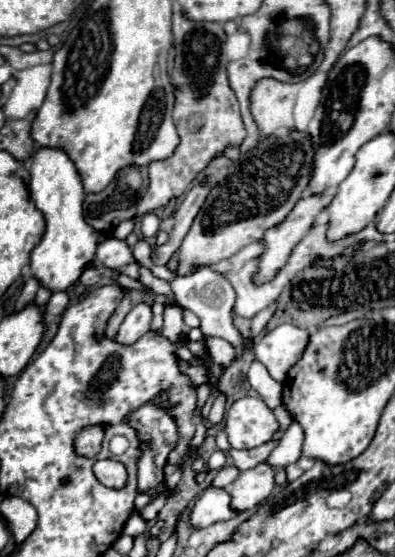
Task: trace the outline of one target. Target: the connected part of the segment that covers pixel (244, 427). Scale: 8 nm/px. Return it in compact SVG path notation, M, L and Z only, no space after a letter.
M245 396L229 408L225 430L233 448L249 450L269 442L279 430L279 422L261 398Z

